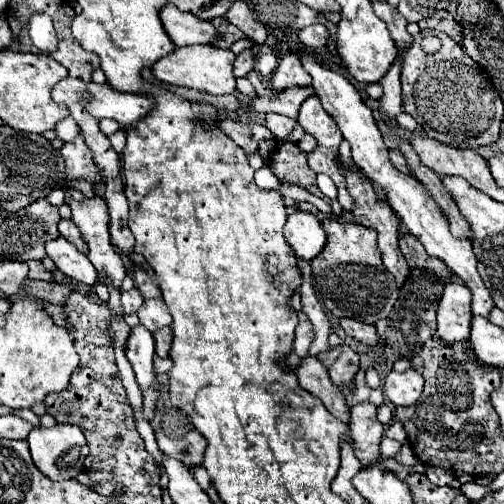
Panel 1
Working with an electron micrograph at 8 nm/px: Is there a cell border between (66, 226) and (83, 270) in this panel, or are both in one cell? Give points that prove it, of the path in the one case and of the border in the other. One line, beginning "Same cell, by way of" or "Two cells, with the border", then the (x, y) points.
Two cells, with the border (58, 234), (61, 234), (63, 237), (65, 237), (65, 239), (71, 241), (73, 245), (76, 245), (79, 251), (86, 252)

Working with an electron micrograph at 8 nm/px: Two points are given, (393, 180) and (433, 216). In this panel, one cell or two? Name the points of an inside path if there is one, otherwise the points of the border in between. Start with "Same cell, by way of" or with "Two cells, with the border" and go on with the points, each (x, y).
Same cell, by way of (415, 201)

